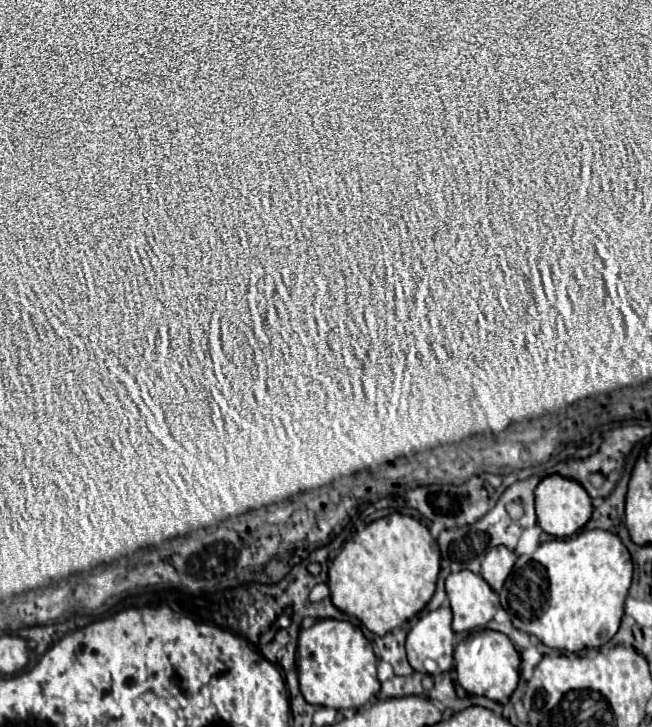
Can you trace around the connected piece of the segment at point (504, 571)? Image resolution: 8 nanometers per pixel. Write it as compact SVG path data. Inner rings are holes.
M503 545L491 549L485 555L485 559L481 563L481 577L489 583L489 587L493 591L499 591L503 587L505 579L509 577L511 569L515 565L515 559L517 559L517 555Z

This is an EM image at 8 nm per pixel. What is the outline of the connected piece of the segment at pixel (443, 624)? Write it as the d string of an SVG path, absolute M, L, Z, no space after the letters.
M439 607L425 613L407 635L407 659L409 665L425 673L423 661L433 659L439 671L449 671L453 665L453 629L451 609Z

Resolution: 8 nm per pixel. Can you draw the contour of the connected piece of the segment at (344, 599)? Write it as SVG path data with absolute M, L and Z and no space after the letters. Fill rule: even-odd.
M393 513L389 517L377 519L365 527L363 533L357 533L349 539L341 553L331 561L329 567L329 589L331 601L337 609L361 619L361 623L375 635L385 635L391 629L403 625L403 621L417 615L433 597L435 583L439 575L441 555L437 549L437 541L429 535L429 529L421 525L417 519Z

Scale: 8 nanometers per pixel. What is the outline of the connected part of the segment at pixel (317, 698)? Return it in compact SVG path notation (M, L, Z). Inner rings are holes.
M319 619L313 627L299 633L297 647L297 671L303 697L311 705L349 709L365 705L373 695L379 693L377 681L377 657L371 643L359 627L349 621Z

